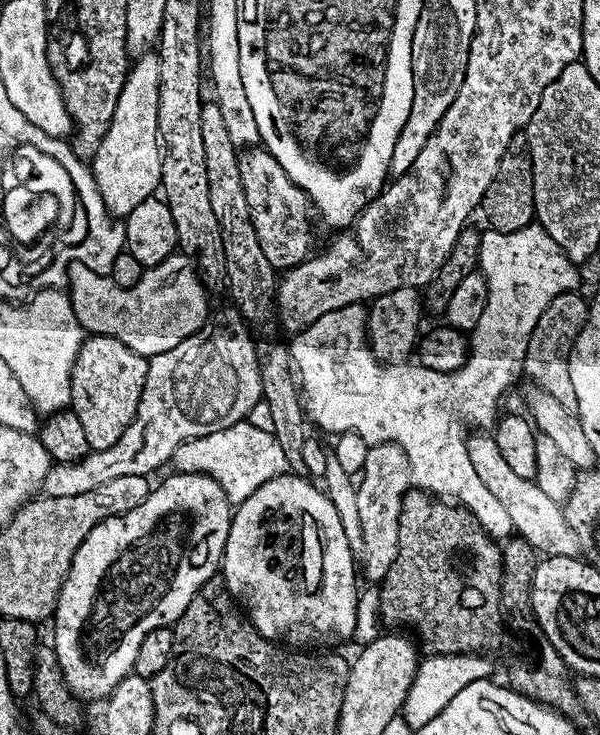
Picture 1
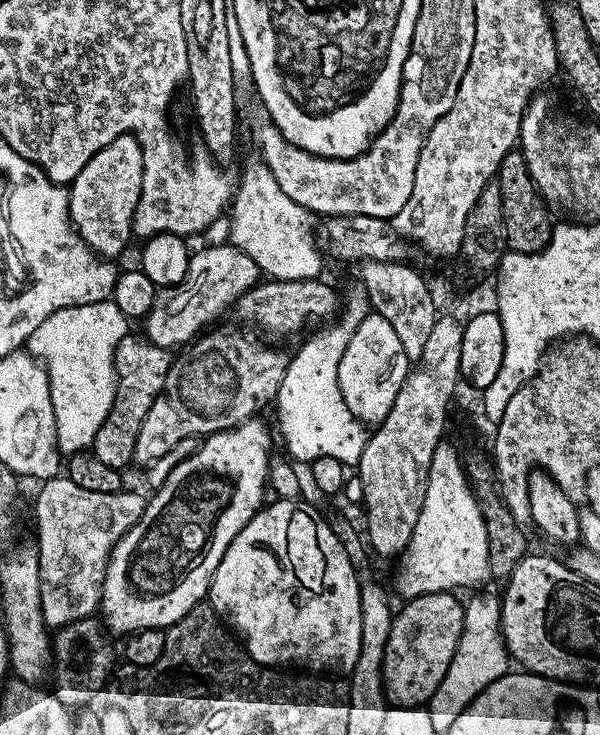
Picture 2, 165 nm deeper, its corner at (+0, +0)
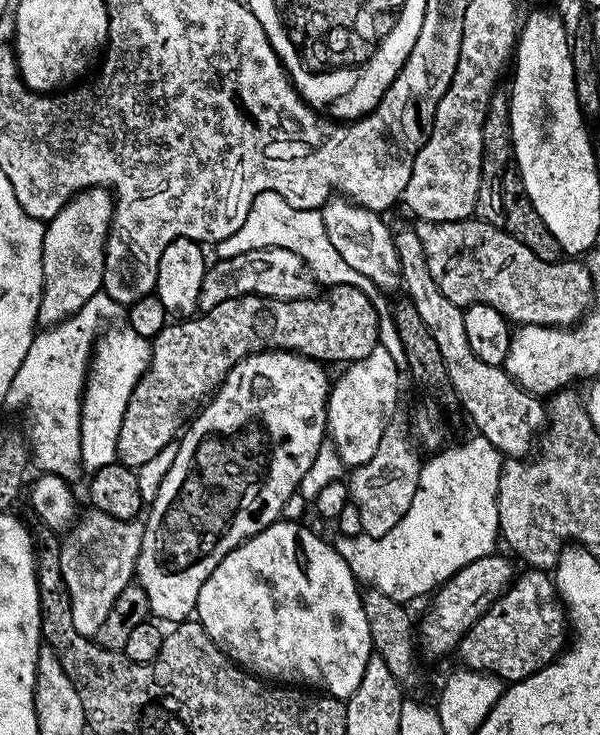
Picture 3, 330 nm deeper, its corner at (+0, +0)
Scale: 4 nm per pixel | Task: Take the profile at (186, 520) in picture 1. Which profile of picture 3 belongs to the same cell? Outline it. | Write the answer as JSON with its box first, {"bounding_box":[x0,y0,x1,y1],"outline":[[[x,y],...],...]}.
{"bounding_box":[134,350,330,622],"outline":[[[275,350],[256,352],[252,356],[239,360],[229,370],[227,376],[224,377],[223,384],[215,389],[211,399],[199,409],[201,412],[197,414],[196,421],[192,425],[190,425],[191,423],[187,425],[188,433],[186,433],[186,428],[178,440],[178,454],[174,454],[174,466],[170,466],[170,470],[166,470],[166,478],[162,478],[162,486],[158,486],[158,494],[147,509],[148,516],[146,512],[144,533],[142,534],[142,550],[138,550],[134,580],[135,583],[142,586],[148,599],[149,613],[153,617],[161,616],[161,618],[156,618],[161,621],[172,620],[171,622],[183,622],[189,619],[195,613],[198,590],[202,590],[202,582],[206,582],[206,578],[210,578],[210,574],[214,574],[218,562],[222,562],[222,558],[226,558],[226,554],[230,554],[230,550],[237,548],[243,540],[266,530],[285,515],[284,507],[291,502],[292,495],[294,497],[297,495],[306,470],[310,470],[310,462],[314,462],[318,450],[326,442],[328,393],[330,391],[330,376],[328,380],[327,371],[329,372],[329,369],[321,361],[312,360],[309,356],[301,356],[299,352],[277,352]]]}

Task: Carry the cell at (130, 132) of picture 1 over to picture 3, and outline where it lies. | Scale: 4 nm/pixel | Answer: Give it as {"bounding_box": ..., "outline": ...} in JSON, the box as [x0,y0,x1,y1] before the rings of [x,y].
{"bounding_box":[38,188,114,326],"outline":[[[88,188],[73,196],[52,220],[47,221],[44,230],[44,245],[42,246],[42,268],[44,274],[44,289],[38,306],[38,321],[41,325],[51,326],[61,324],[70,318],[94,294],[104,286],[104,251],[108,241],[108,230],[112,227],[112,213],[114,211],[114,196],[107,188]]]}

